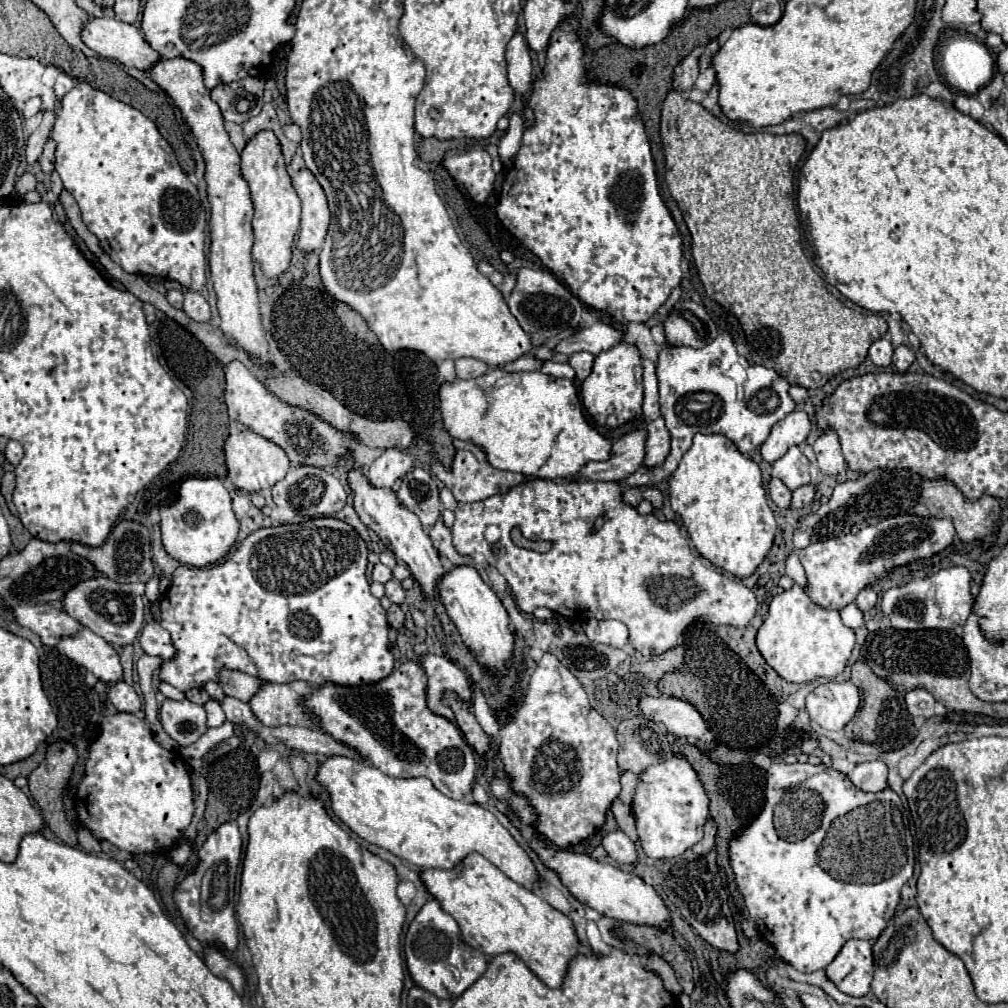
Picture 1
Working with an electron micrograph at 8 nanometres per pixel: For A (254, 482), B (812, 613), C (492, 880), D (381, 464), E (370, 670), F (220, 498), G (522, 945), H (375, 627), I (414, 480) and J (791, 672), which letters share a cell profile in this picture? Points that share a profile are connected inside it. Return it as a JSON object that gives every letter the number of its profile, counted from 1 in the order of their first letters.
{"A":1,"B":2,"C":3,"D":4,"E":5,"F":6,"G":3,"H":5,"I":7,"J":2}

